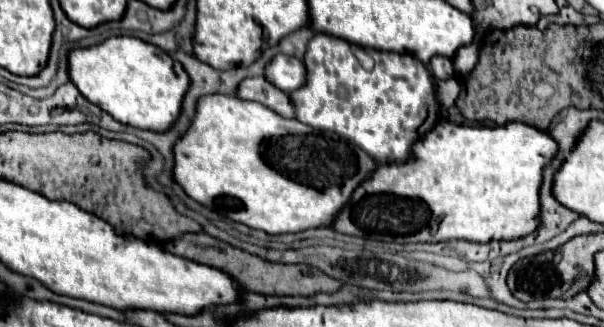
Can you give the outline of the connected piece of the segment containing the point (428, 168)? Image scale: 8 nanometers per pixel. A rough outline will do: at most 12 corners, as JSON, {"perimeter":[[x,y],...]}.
{"perimeter":[[437,123],[334,220],[410,244],[540,226],[558,142]]}

